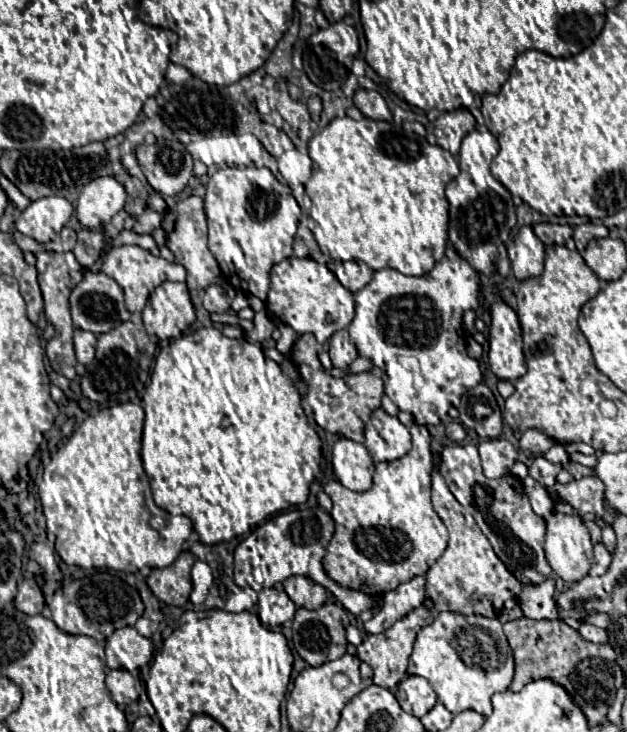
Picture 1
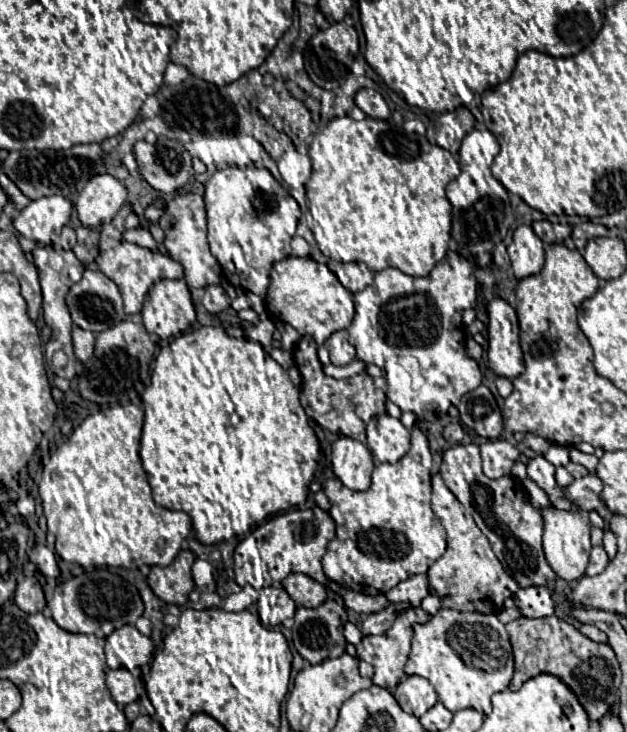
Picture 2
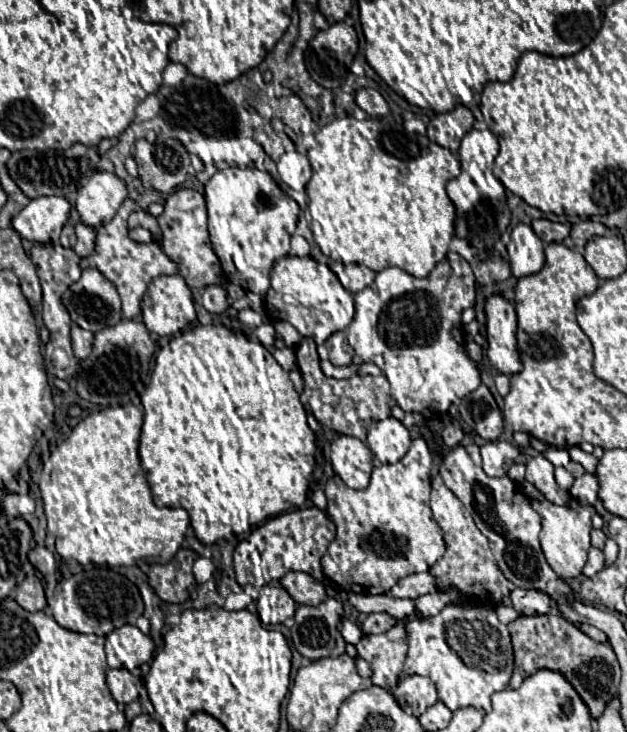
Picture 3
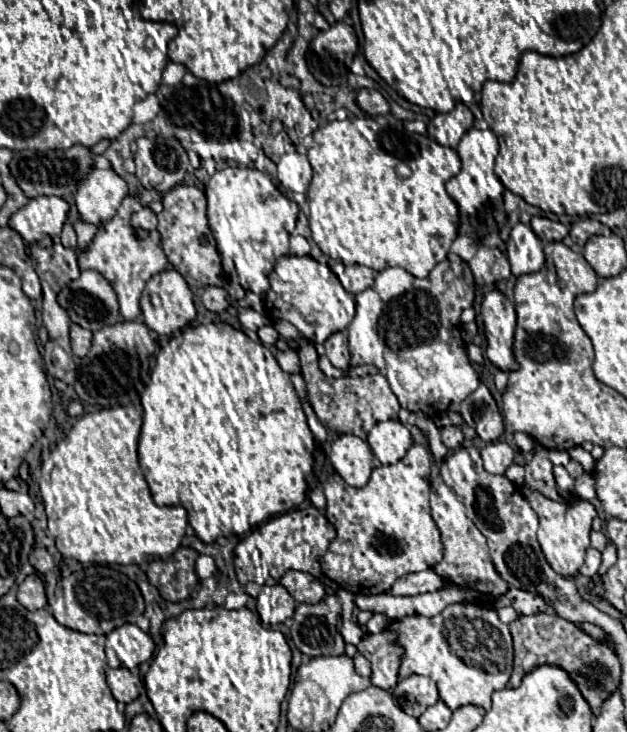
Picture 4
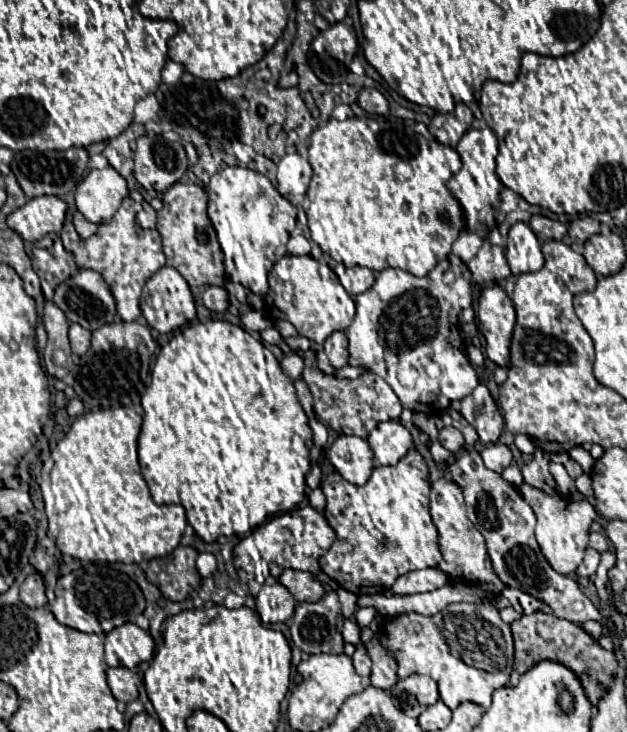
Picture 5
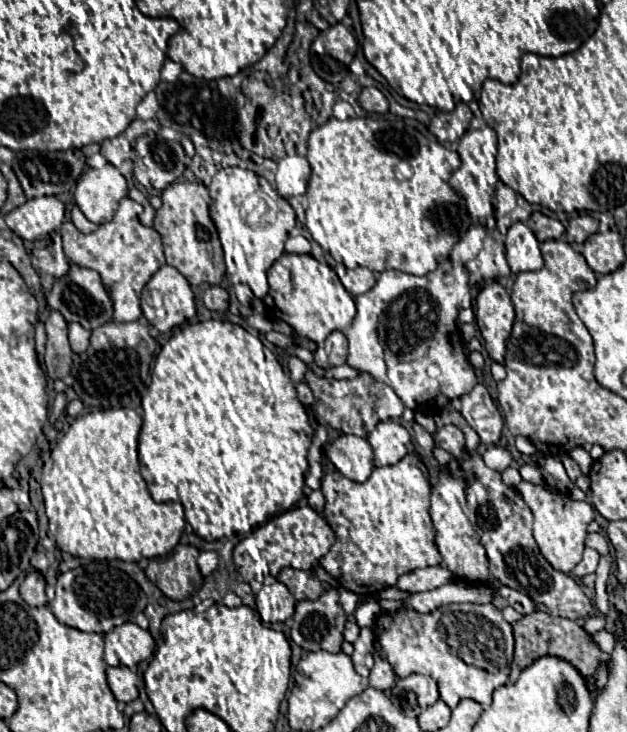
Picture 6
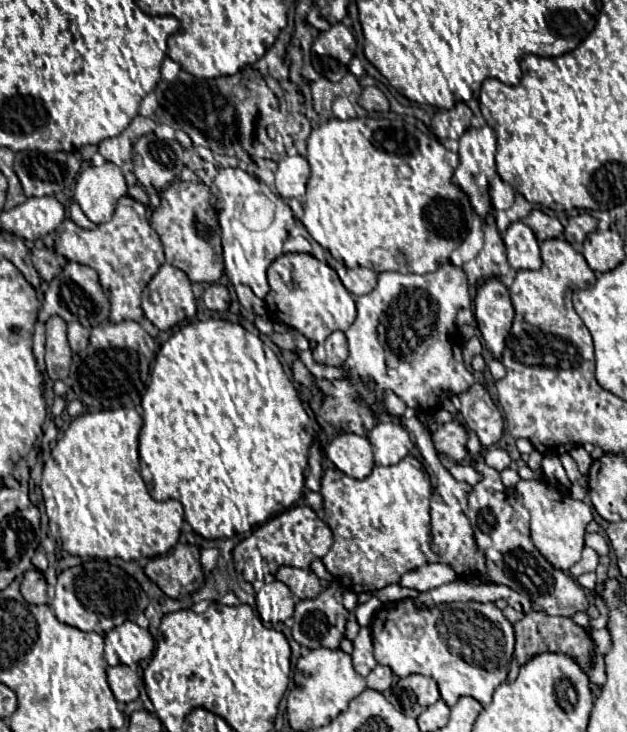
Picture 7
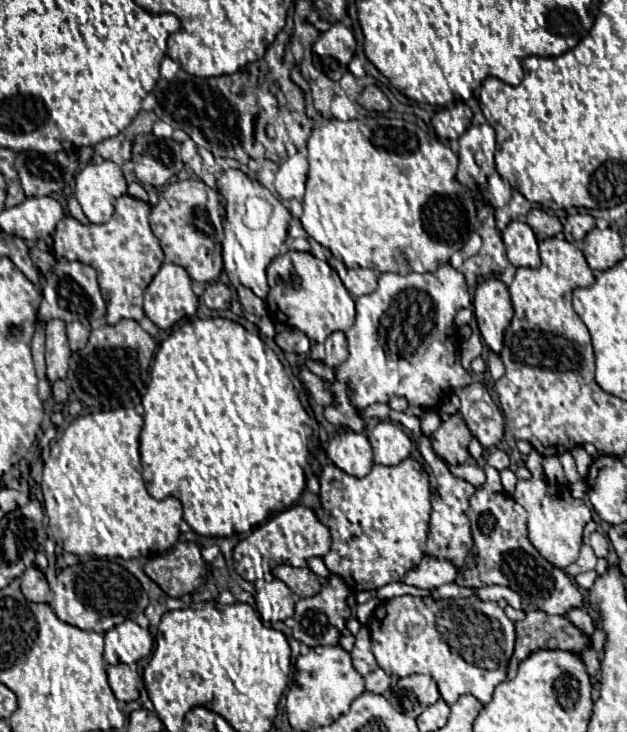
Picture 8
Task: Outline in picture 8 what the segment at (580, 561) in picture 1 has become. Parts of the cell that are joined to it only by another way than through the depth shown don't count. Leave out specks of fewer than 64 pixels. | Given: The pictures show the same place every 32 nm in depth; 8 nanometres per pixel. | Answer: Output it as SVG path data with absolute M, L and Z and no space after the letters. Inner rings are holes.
M532 450L526 460L526 468L532 472L528 480L518 480L512 498L528 512L528 540L532 546L554 566L566 568L578 558L582 546L582 528L592 520L592 510L584 500L572 498L568 486L550 482L542 470L542 456Z

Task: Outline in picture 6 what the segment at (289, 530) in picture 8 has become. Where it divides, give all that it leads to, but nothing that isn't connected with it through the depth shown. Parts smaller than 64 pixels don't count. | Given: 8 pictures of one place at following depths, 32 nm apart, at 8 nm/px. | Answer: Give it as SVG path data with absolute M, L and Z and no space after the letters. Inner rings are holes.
M310 506L290 508L288 512L282 512L280 516L274 516L268 522L264 522L264 526L254 530L252 534L258 542L262 558L270 566L272 576L278 576L278 572L286 566L292 566L298 570L314 570L314 564L318 562L318 558L322 558L328 552L328 548L334 544L332 528Z

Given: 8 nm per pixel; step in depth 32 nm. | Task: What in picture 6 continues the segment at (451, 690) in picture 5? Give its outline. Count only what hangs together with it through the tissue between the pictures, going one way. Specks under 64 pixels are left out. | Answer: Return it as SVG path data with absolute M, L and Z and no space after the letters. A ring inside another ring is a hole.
M448 604L428 614L412 612L412 608L400 608L400 612L392 612L392 616L382 612L374 620L374 634L378 656L392 664L398 678L406 678L414 672L434 678L440 690L440 698L450 708L454 708L462 698L472 698L482 704L482 708L488 708L492 704L492 692L506 684L510 674L514 654L512 626L502 618L502 612L494 604Z

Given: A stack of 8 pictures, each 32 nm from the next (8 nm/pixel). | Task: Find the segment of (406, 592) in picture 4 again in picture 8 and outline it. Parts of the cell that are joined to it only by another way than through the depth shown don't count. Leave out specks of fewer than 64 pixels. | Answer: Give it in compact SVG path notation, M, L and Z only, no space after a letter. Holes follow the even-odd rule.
M424 554L424 560L420 560L420 564L406 574L404 582L418 588L432 590L432 588L438 588L440 584L454 582L456 572L458 570L452 564L452 560L440 560L432 554Z

